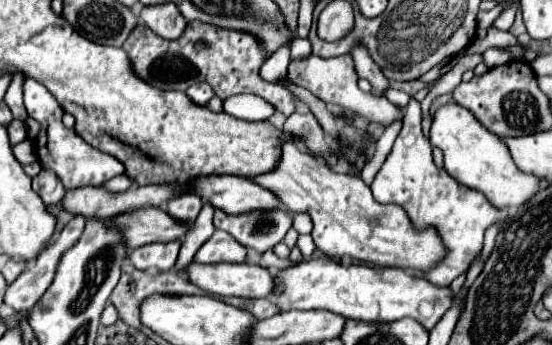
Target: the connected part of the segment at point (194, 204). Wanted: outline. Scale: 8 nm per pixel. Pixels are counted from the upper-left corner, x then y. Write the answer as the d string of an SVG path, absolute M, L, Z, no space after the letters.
M180 195L168 201L166 211L178 221L194 221L202 209L202 199L196 195Z

